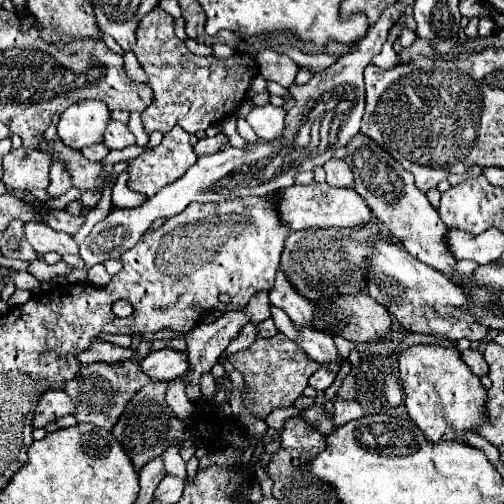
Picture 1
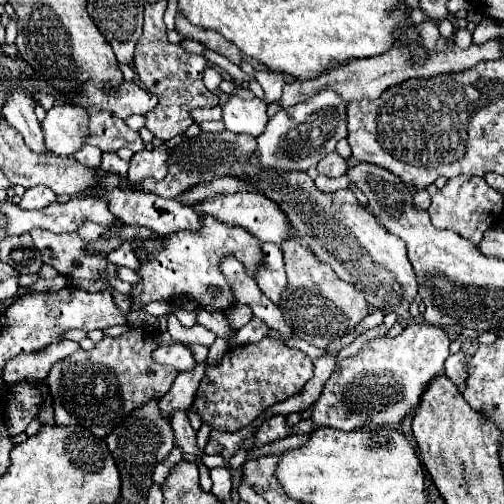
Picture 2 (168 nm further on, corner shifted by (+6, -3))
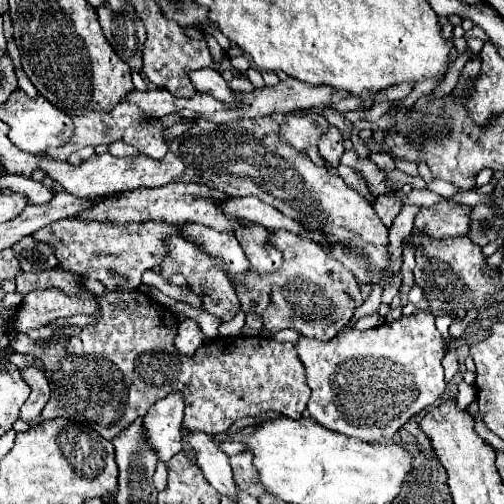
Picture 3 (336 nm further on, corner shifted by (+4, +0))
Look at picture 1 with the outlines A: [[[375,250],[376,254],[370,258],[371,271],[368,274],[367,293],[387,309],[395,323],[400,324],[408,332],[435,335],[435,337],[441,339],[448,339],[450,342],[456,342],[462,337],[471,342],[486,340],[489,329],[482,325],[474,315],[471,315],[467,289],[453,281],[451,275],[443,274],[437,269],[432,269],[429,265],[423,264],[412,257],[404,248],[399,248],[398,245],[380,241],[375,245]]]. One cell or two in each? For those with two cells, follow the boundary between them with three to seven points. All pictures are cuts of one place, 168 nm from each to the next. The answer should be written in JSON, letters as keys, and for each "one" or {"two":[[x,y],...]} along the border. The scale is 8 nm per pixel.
{"A":"one"}

